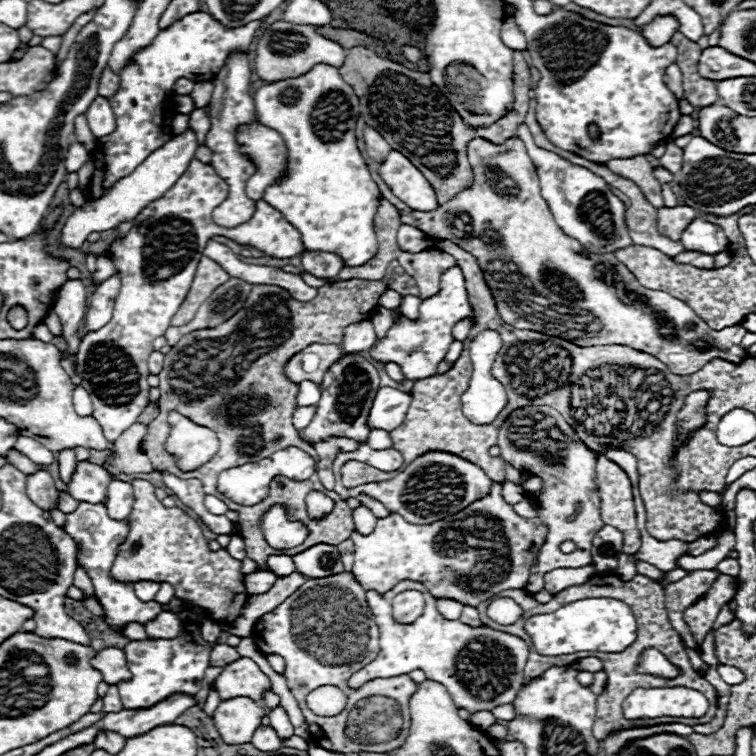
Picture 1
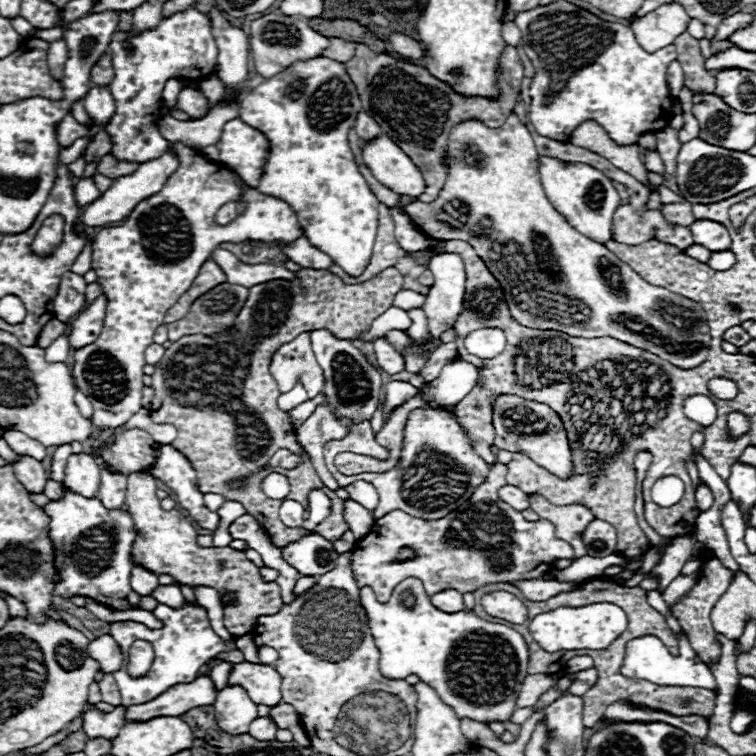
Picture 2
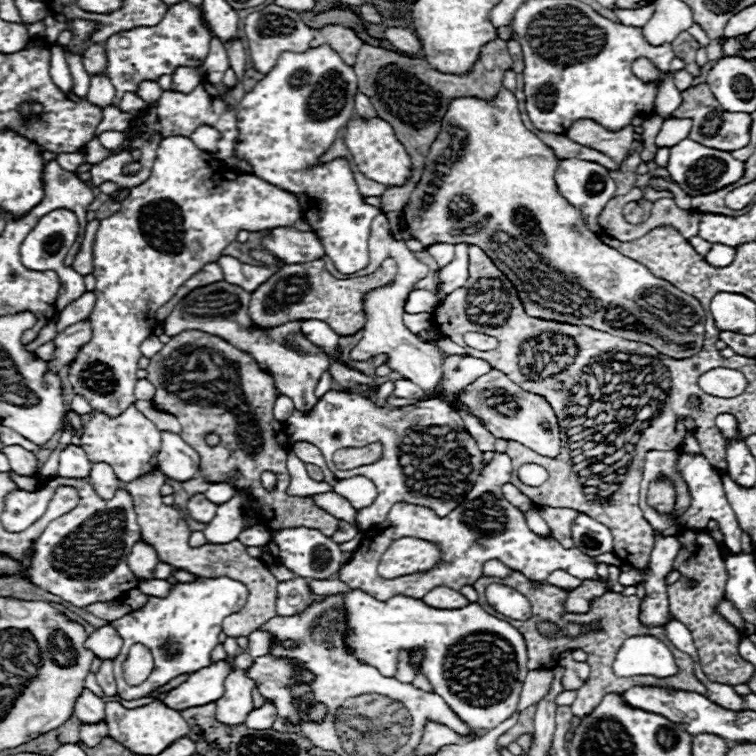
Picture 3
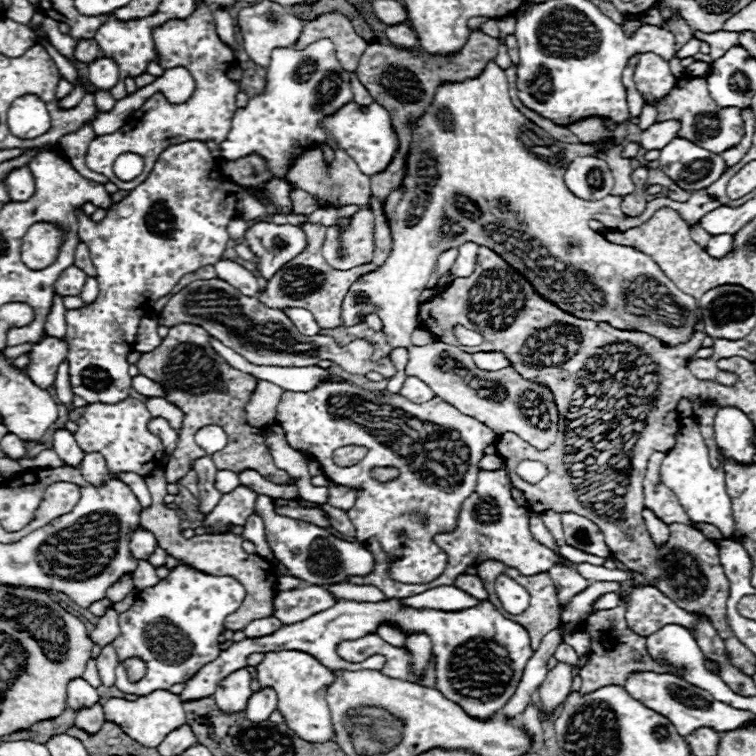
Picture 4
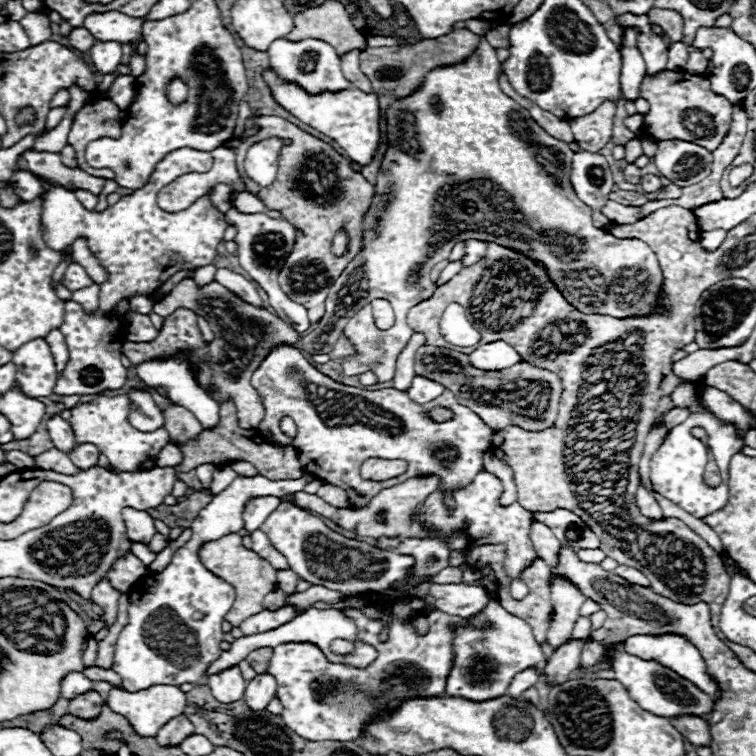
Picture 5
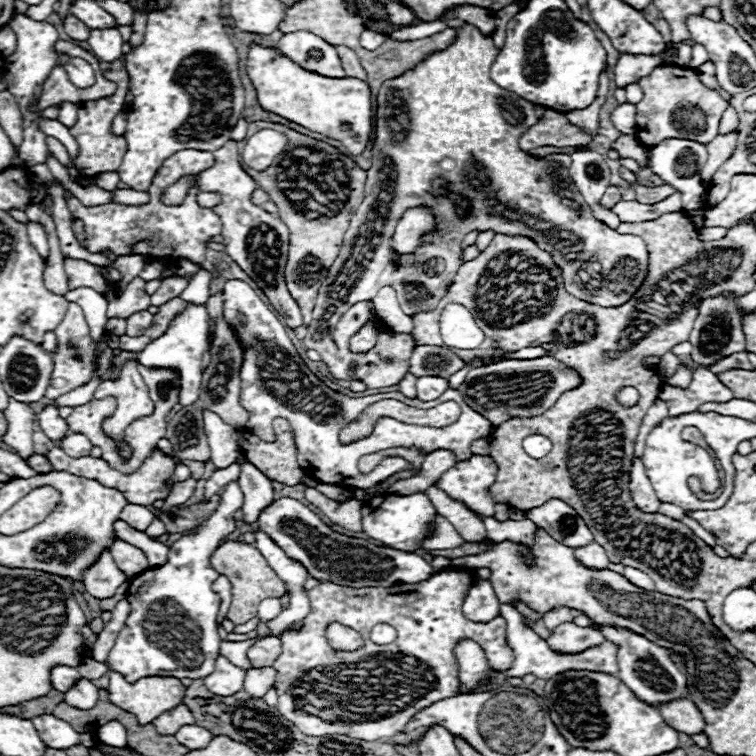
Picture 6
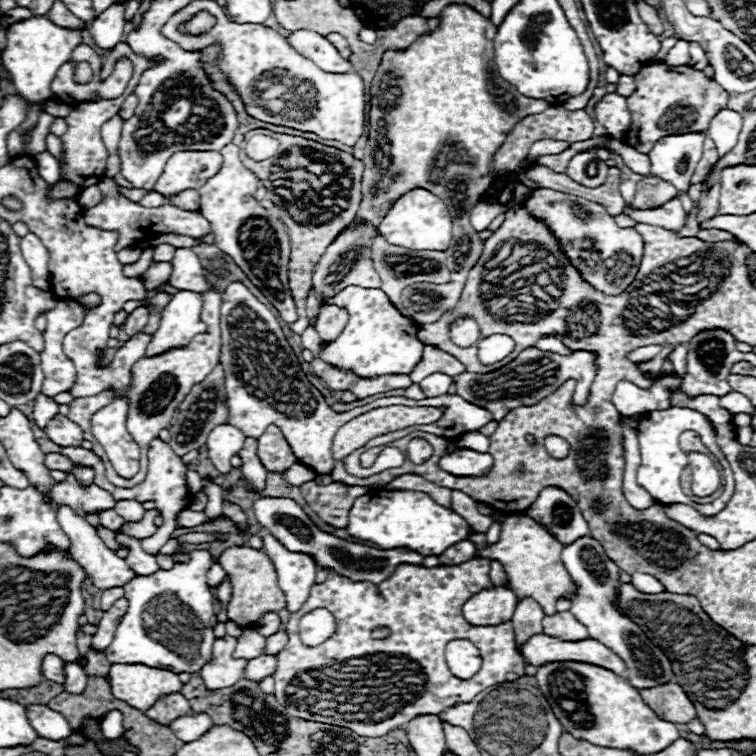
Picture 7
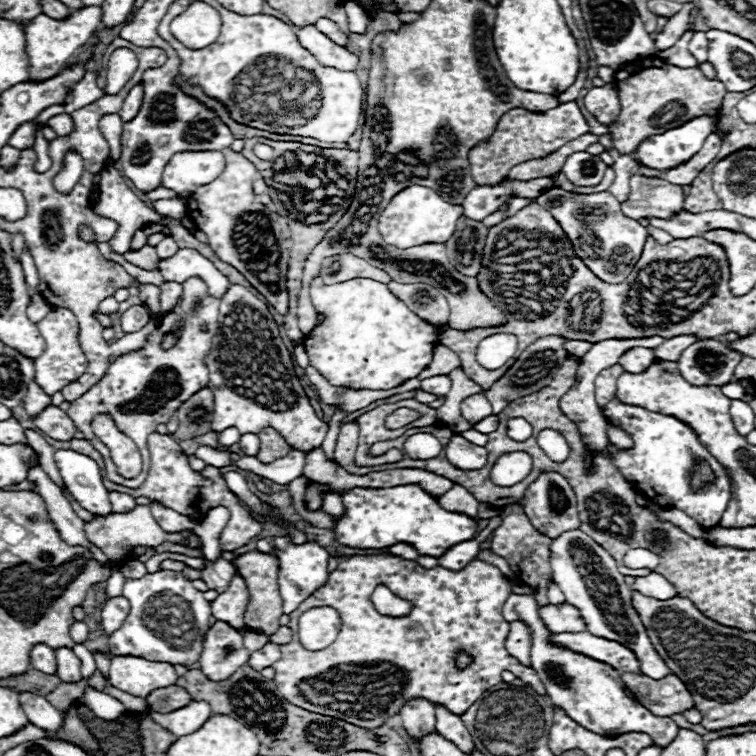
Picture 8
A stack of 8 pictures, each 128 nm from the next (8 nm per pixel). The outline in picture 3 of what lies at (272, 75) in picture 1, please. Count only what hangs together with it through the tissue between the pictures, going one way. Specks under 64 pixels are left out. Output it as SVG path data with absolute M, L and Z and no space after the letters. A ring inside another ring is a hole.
M268 4L260 12L248 14L244 18L244 32L248 38L248 50L250 50L252 64L262 74L266 74L266 72L270 72L270 68L274 68L274 64L282 52L304 52L304 50L308 50L308 44L314 38L312 30L302 22L298 12L286 10L276 4Z

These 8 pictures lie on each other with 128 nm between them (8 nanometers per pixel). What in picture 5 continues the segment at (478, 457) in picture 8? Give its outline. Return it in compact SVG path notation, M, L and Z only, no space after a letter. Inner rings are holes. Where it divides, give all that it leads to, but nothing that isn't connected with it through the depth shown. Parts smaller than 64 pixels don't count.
M482 470L482 472L476 474L476 478L466 488L454 492L456 508L452 512L446 512L446 506L444 506L444 490L438 488L424 502L422 514L424 514L424 522L426 524L440 528L444 534L450 532L450 530L462 530L462 522L468 522L470 528L468 528L466 536L468 536L470 544L476 544L476 546L480 546L480 544L498 544L498 542L506 544L508 558L504 562L504 568L506 568L508 576L512 579L510 593L513 589L516 590L516 592L512 592L512 596L520 600L520 598L526 596L528 588L526 588L524 582L522 582L522 588L520 588L520 584L514 584L515 580L520 580L520 576L518 579L513 579L512 576L518 576L526 566L530 566L530 562L534 558L538 558L538 554L534 552L534 548L530 544L530 538L528 538L528 530L530 530L530 524L532 524L532 512L524 510L520 504L512 504L512 506L502 508L498 504L498 498L500 498L502 490L504 490L502 488L502 480L498 476Z

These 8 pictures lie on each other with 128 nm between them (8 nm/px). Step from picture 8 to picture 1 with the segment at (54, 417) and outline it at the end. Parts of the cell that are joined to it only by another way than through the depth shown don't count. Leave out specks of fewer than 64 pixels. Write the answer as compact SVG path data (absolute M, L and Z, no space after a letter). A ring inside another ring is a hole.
M112 478L106 492L108 516L114 516L114 520L128 520L132 512L132 502L134 502L132 484Z

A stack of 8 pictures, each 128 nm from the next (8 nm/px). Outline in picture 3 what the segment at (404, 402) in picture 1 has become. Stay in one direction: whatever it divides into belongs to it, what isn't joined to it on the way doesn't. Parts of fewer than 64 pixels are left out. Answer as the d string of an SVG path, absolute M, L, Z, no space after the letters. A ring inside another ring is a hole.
M396 380L394 382L396 388L394 388L394 394L392 396L398 396L398 398L410 398L410 400L424 400L424 390L420 386L416 386L414 382L410 380Z

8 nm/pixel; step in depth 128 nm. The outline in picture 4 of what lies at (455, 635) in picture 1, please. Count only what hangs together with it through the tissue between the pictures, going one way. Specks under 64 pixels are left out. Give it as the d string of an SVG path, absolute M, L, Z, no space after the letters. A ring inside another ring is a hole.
M390 598L384 602L352 602L352 600L338 600L328 610L322 610L302 622L284 624L280 630L260 636L260 638L246 638L234 642L230 648L222 650L218 660L206 664L198 676L192 676L186 682L184 692L180 694L182 700L200 700L212 696L230 672L246 666L246 658L254 652L276 652L282 648L298 648L302 652L310 652L314 658L322 660L330 670L380 670L386 662L384 656L374 654L364 662L346 662L338 658L336 644L342 640L356 640L366 634L374 634L376 626L382 622L390 622L400 626L406 634L410 632L426 632L432 640L432 652L436 662L436 690L440 690L446 698L454 700L470 716L486 718L500 712L508 698L514 694L518 686L518 678L522 678L526 662L532 658L534 650L530 648L530 636L524 626L512 622L500 614L488 600L480 602L474 608L462 612L442 612L442 610L414 610L400 606L398 600Z

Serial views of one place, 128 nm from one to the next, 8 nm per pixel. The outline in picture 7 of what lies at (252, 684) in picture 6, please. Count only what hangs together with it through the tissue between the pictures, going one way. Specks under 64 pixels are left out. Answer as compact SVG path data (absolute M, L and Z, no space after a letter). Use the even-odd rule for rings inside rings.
M262 654L262 656L258 656L258 658L248 660L248 666L246 666L244 676L246 676L248 680L258 680L258 682L260 682L262 678L274 674L274 670L276 670L276 656Z

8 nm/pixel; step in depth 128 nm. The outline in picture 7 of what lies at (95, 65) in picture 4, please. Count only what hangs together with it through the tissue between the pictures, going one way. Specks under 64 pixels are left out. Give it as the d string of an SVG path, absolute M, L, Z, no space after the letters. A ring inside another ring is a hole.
M108 6L102 16L98 16L98 20L94 20L94 24L88 28L94 42L100 48L114 48L124 32L124 8L120 6Z

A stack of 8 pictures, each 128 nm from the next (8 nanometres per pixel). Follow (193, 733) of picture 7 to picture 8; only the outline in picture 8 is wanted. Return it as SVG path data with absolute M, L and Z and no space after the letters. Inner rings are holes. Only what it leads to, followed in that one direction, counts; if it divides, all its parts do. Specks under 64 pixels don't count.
M192 700L190 704L186 704L184 708L178 708L178 710L172 710L172 712L152 712L148 710L150 718L164 726L166 730L174 732L176 736L184 736L186 732L194 732L194 728L200 728L202 722L206 722L212 714L212 708L208 702L204 700Z

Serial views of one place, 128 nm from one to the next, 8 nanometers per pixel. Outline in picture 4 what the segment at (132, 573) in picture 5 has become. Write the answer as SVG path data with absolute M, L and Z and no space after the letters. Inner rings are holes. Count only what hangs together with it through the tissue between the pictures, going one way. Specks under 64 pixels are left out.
M124 574L116 584L112 584L112 588L108 588L106 598L108 598L110 602L120 602L120 600L124 600L132 590L134 590L134 586L132 586L132 574Z

